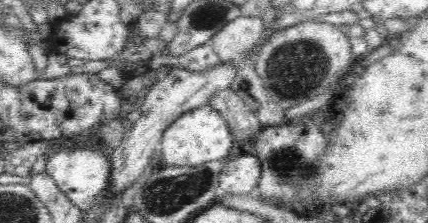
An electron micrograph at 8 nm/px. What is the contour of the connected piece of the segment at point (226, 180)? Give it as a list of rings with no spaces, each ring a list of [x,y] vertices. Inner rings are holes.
[[[239,155],[223,165],[218,177],[219,190],[227,193],[256,193],[261,175],[262,165],[257,155]]]

